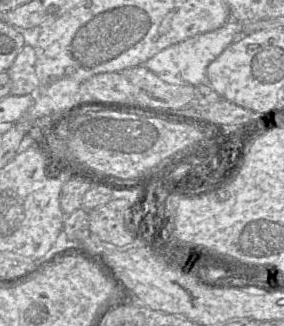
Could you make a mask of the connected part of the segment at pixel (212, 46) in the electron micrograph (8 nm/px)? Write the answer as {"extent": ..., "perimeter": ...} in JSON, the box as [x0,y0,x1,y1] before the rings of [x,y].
{"extent":[144,19,244,86],"perimeter":[[[229,19],[219,29],[193,36],[169,46],[149,59],[144,66],[169,84],[198,86],[207,83],[206,70],[209,64],[242,35],[244,35],[244,23]]]}

